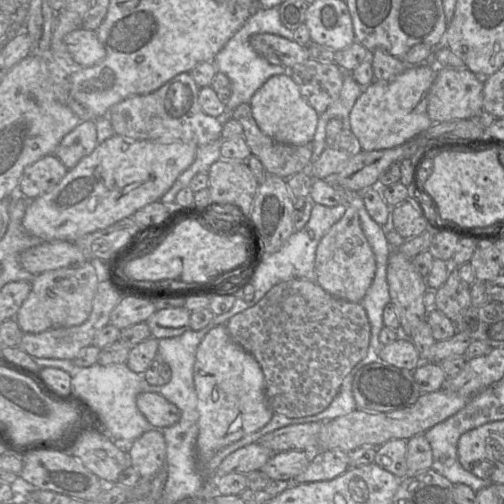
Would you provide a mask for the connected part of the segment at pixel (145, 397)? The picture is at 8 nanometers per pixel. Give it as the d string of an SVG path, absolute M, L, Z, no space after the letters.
M156 392L138 394L136 405L148 422L157 429L170 427L180 419L177 406Z

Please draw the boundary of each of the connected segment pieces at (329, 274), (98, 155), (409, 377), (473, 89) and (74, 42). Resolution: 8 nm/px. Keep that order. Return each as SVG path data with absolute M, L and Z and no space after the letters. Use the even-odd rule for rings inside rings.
M350 192L343 193L347 209L342 218L322 237L316 249L316 282L336 298L360 303L375 276L376 260L359 219L359 208L364 207L361 195L349 196Z
M114 134L98 144L93 152L82 158L75 167L69 169L56 186L29 201L22 226L29 234L42 240L73 242L86 234L105 229L121 219L133 216L144 206L159 201L179 175L193 163L196 150L197 147L193 144L134 140Z
M377 361L362 367L354 376L352 392L356 410L366 413L383 413L411 406L422 395L414 379L413 371L398 368L384 361Z
M437 69L427 105L433 124L469 119L484 111L482 78L468 69Z
M80 28L65 35L64 42L73 60L82 67L91 67L106 56L96 31Z

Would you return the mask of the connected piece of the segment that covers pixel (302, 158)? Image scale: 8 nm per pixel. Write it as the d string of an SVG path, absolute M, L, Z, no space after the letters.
M250 103L237 106L232 117L242 125L243 136L252 155L261 161L267 174L288 179L298 172L306 171L310 166L312 141L298 146L273 140L258 127Z

